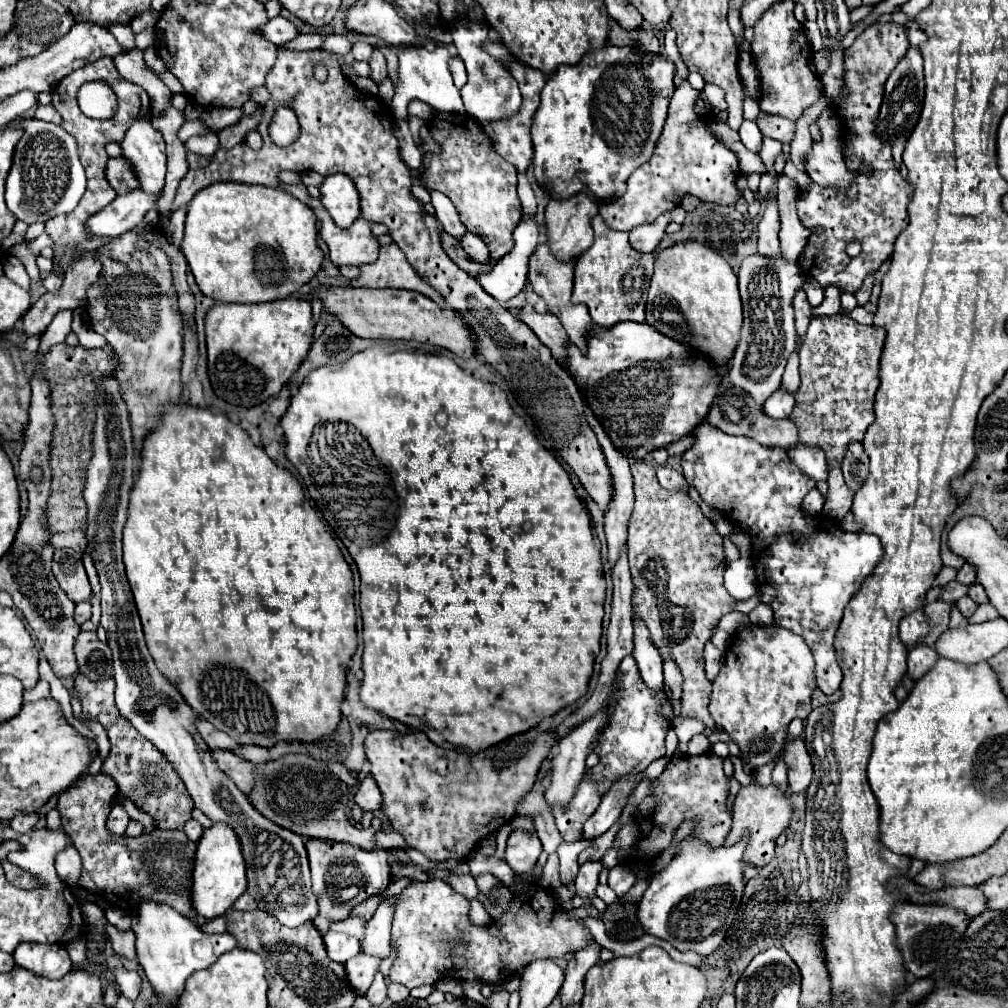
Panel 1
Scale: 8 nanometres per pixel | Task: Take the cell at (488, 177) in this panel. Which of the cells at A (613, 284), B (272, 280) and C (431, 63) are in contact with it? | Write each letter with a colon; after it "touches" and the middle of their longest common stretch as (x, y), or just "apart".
A: apart
B: apart
C: touches (450, 112)

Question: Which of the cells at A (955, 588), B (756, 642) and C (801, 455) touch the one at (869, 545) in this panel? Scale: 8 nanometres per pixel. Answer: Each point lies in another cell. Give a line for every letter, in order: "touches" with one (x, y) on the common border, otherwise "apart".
A: apart
B: touches (806, 644)
C: touches (799, 468)

